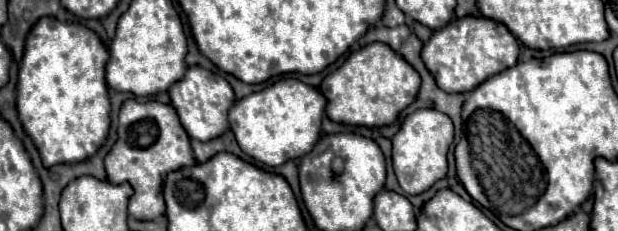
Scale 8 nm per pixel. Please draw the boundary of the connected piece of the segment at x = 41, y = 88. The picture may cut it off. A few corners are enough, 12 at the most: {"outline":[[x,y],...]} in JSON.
{"outline":[[40,18],[18,72],[18,118],[46,168],[106,142],[100,38]]}

